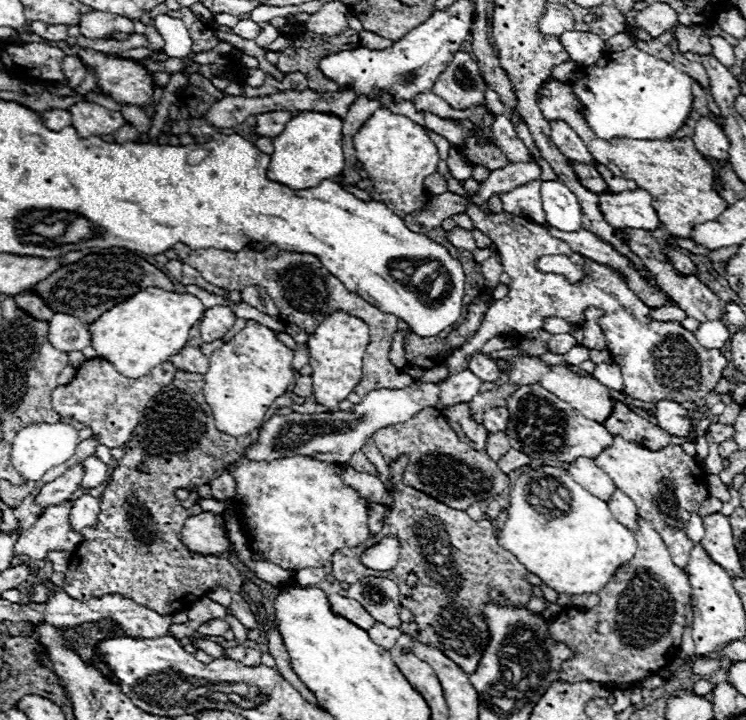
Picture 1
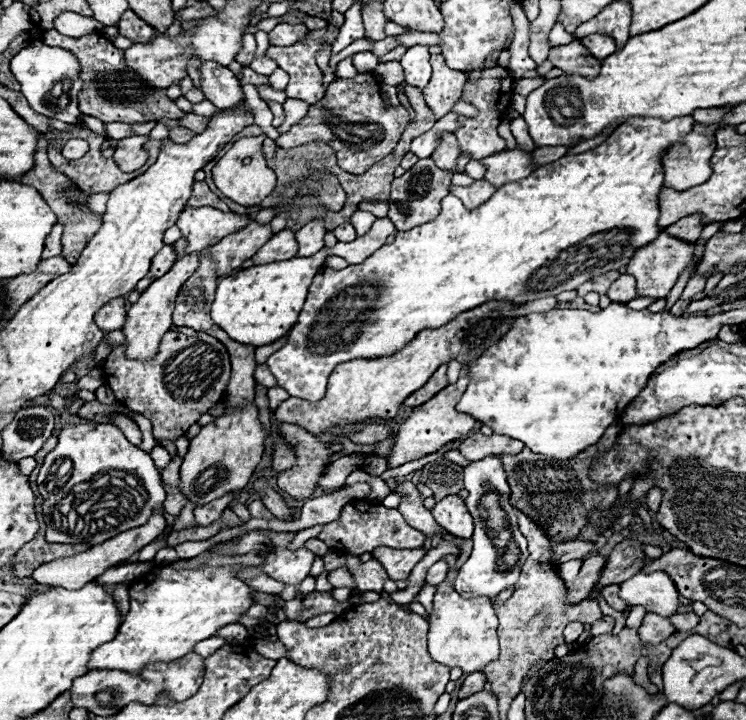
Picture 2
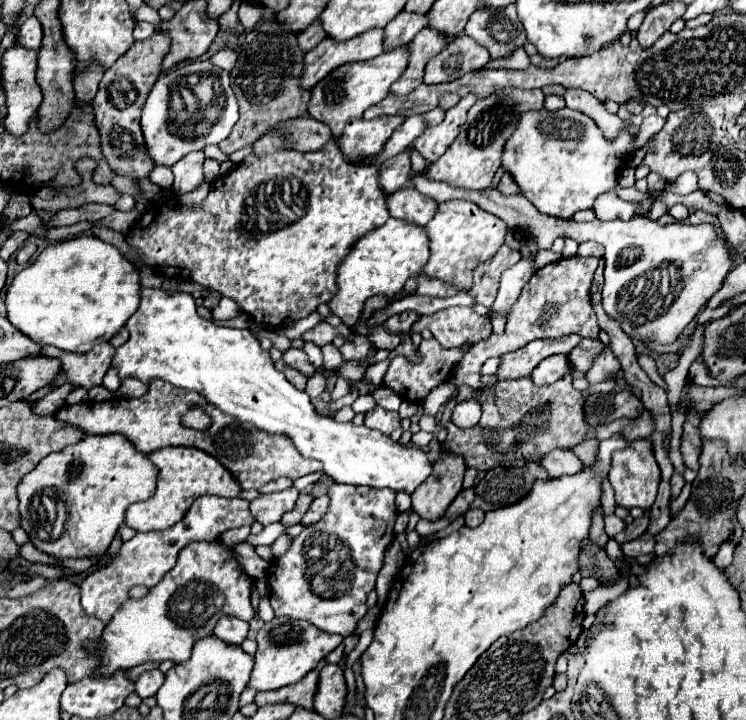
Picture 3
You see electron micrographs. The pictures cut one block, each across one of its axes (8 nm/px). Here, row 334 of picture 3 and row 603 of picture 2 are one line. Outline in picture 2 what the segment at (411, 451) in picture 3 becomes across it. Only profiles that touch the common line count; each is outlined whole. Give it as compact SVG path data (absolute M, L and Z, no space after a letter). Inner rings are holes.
M240 564L218 566L218 568L204 566L204 568L192 568L192 570L174 570L170 566L164 566L164 568L154 568L148 574L140 576L128 590L130 612L120 624L116 638L112 642L98 646L90 654L88 668L90 670L124 670L130 674L138 674L140 668L144 668L148 662L170 662L170 660L182 658L184 654L192 652L200 640L212 638L220 628L238 622L254 604L252 600L254 590L250 586L244 586L244 582L236 578L236 570L240 570Z

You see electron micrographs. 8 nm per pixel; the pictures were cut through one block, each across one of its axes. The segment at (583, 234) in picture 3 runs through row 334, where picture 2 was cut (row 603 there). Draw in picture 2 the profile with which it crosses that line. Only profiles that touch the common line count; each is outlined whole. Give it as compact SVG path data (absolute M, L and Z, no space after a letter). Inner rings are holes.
M638 572L620 584L620 596L628 606L646 606L648 612L656 612L666 618L676 614L676 608L680 606L676 586L664 572Z

